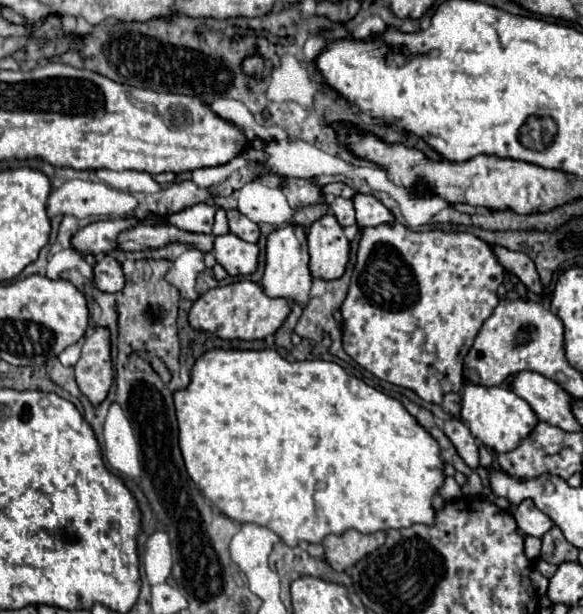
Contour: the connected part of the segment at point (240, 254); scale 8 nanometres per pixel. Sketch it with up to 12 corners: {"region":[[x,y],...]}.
{"region":[[234,233],[216,237],[214,257],[228,275],[250,275],[260,247]]}

